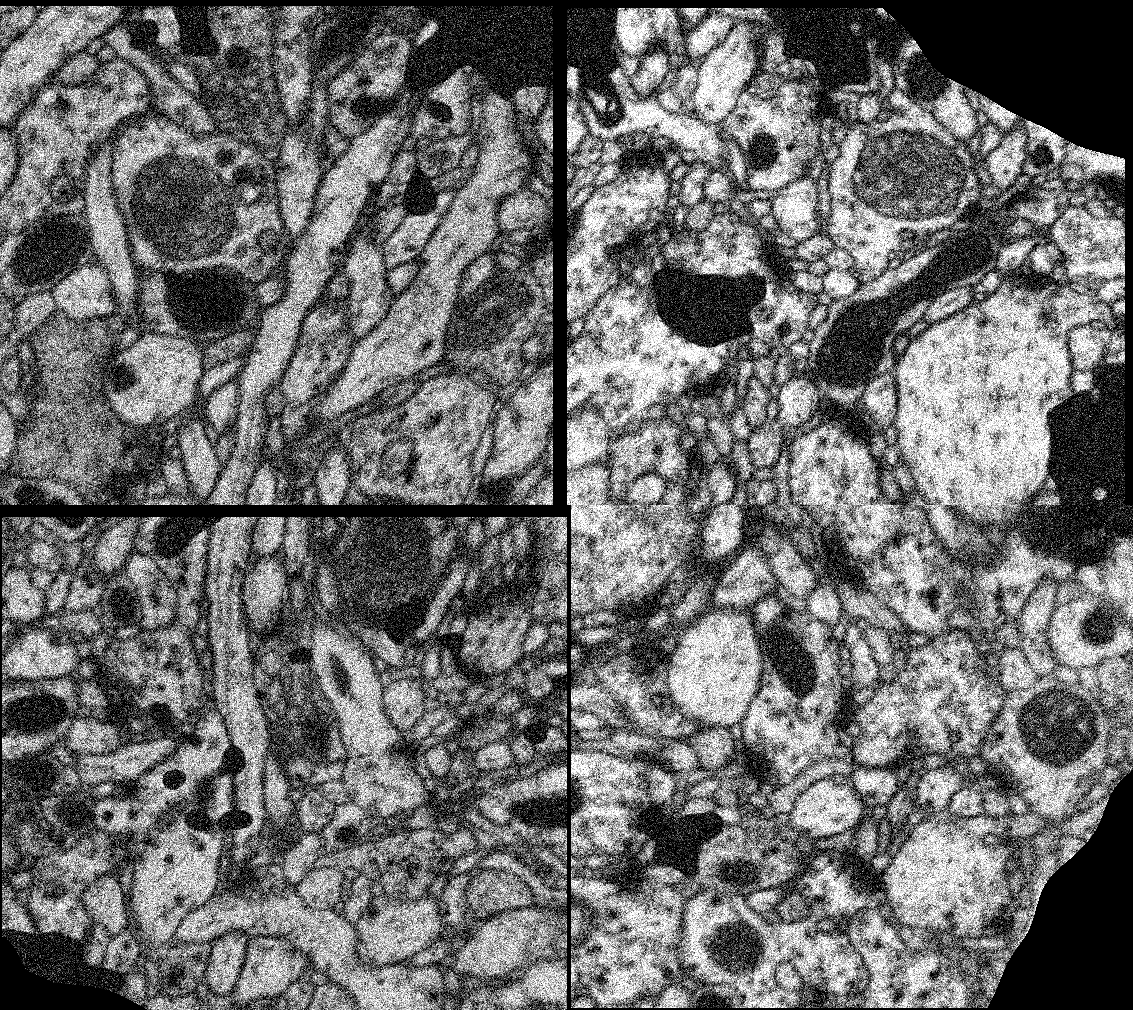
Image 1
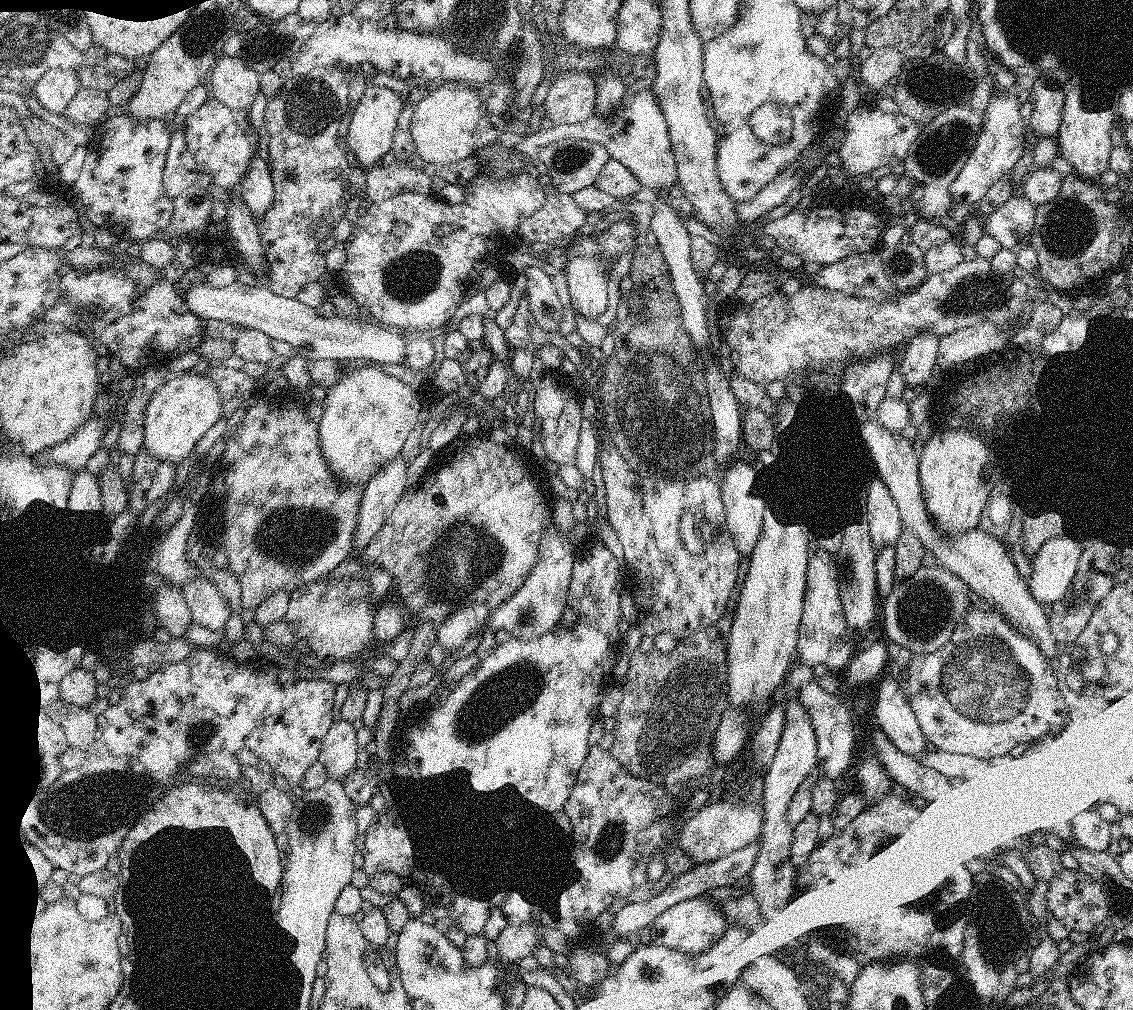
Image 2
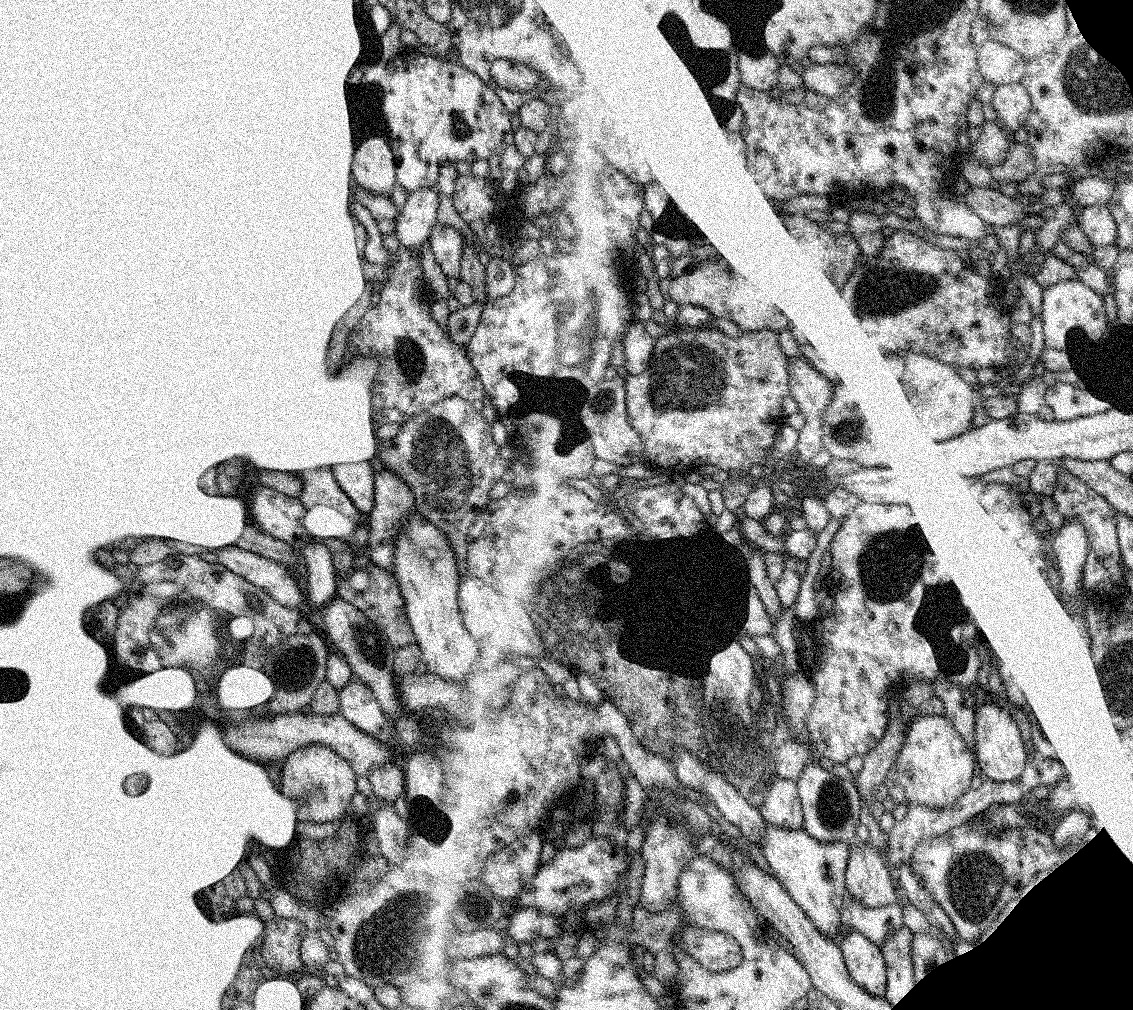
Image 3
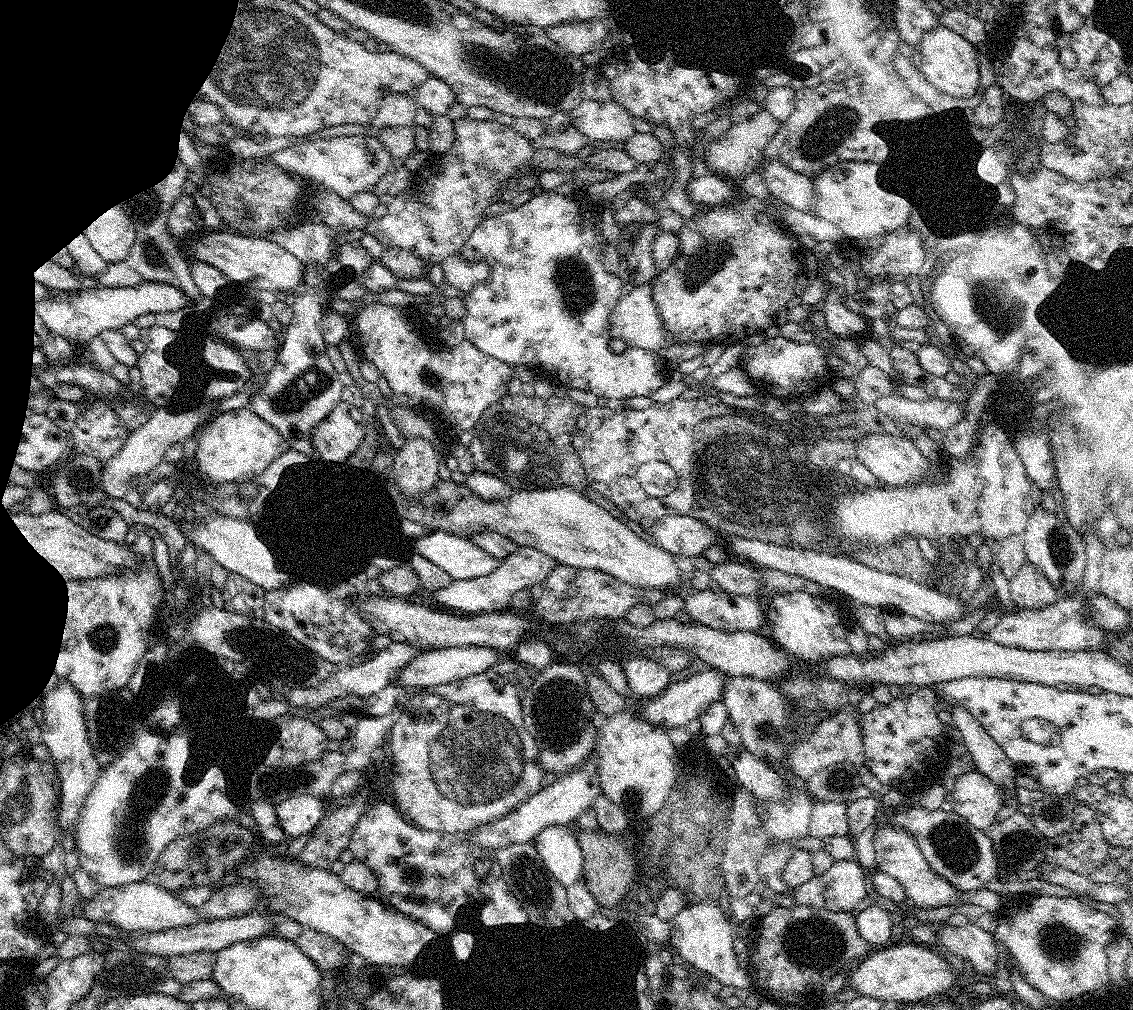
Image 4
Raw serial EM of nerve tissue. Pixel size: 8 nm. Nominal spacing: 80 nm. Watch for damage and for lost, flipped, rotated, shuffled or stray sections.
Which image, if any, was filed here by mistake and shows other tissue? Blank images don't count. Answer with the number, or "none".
none

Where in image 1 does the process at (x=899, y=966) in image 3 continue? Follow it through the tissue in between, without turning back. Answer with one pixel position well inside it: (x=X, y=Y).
(x=265, y=965)

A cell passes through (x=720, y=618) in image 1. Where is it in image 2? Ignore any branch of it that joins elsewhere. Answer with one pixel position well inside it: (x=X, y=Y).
(x=373, y=417)

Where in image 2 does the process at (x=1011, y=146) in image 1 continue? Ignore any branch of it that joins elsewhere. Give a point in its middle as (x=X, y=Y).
(x=319, y=850)

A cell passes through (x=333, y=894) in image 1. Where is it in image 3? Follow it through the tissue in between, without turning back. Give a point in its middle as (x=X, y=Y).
(x=866, y=877)

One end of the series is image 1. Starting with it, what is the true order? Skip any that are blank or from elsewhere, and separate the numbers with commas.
1, 4, 2, 3

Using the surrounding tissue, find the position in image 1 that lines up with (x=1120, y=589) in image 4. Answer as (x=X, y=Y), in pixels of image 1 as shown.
(x=309, y=888)

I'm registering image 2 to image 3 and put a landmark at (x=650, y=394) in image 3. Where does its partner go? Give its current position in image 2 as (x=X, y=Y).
(x=490, y=578)

